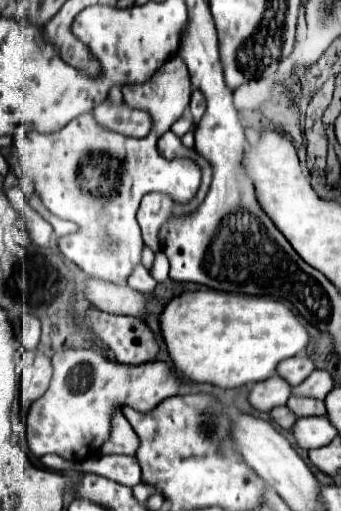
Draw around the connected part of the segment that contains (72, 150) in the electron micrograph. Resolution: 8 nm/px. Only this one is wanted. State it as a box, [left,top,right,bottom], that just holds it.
[26,55,200,283]

